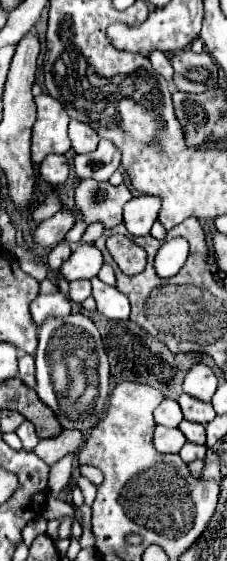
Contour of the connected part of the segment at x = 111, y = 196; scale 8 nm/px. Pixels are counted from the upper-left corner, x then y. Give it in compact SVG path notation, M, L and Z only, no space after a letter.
M81 180L75 188L75 204L83 214L85 224L101 222L105 228L113 228L123 220L123 206L133 198L125 184L113 186L111 182Z

